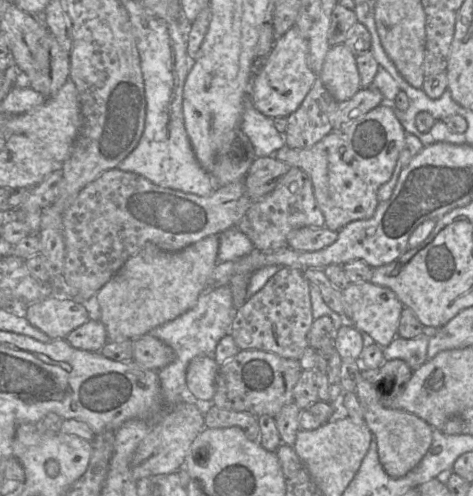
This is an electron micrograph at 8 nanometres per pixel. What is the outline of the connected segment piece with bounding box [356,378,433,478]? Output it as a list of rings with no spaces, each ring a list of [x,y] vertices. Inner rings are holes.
[[[360,378],[358,396],[365,424],[376,438],[378,455],[385,472],[392,478],[401,478],[417,467],[431,447],[433,427],[413,413],[382,406],[374,384]]]

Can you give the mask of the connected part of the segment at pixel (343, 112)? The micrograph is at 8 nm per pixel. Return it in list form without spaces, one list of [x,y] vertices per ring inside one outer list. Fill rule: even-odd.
[[[361,87],[350,99],[338,102],[338,107],[332,115],[333,130],[362,117],[384,102],[384,97],[374,87]]]

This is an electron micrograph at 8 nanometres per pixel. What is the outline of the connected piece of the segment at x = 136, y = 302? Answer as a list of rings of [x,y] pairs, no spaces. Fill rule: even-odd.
[[[213,235],[177,252],[167,252],[154,244],[147,244],[131,256],[96,294],[101,311],[100,321],[106,328],[108,341],[121,342],[142,337],[192,308],[199,296],[209,289],[209,277],[218,263],[218,248],[218,235]]]

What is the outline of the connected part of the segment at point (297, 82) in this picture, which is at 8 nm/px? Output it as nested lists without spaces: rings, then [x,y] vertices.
[[[293,26],[282,37],[276,39],[264,65],[261,66],[253,83],[253,105],[267,117],[288,117],[301,105],[317,78],[309,67],[307,41]]]

